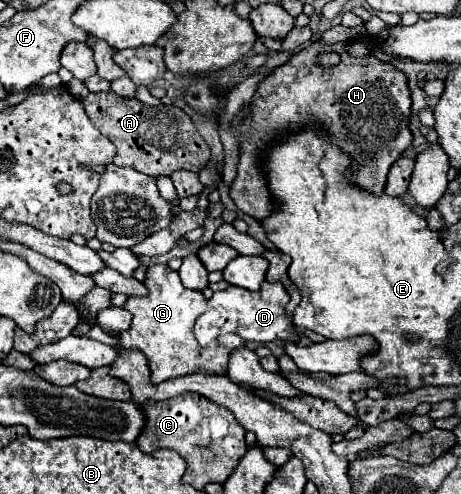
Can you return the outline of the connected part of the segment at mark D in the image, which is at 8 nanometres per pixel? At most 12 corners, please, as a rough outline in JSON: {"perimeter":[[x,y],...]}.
{"perimeter":[[279,282],[259,292],[215,292],[195,322],[209,346],[221,334],[245,342],[298,342]]}

